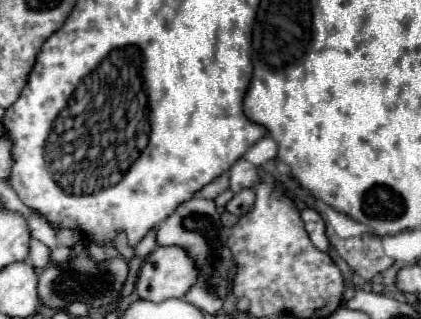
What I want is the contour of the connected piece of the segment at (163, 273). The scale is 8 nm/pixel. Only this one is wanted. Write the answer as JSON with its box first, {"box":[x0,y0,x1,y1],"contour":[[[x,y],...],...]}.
{"box":[137,247,197,303],"contour":[[[157,247],[141,265],[137,275],[137,295],[159,303],[171,297],[183,297],[197,281],[197,269],[181,247]]]}

